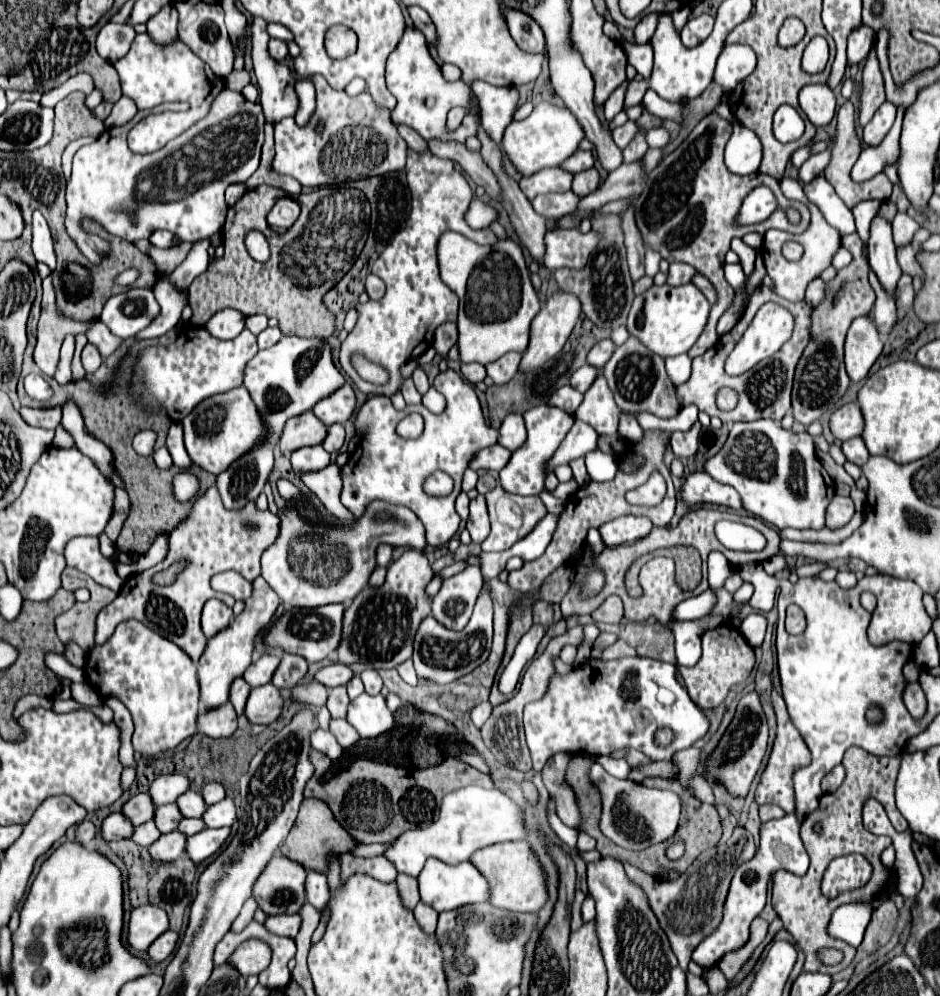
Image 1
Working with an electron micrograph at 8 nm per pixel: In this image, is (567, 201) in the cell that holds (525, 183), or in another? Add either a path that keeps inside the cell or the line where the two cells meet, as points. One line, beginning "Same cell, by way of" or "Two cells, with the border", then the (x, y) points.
Two cells, with the border (531, 201), (534, 198), (537, 198), (539, 195), (569, 192), (571, 189)

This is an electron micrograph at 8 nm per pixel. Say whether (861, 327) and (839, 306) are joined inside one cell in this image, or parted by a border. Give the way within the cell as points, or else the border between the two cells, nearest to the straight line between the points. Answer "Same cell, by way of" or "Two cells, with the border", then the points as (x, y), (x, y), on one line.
Two cells, with the border (852, 385), (845, 369), (845, 339), (852, 322), (856, 318), (860, 318), (860, 316), (870, 314)

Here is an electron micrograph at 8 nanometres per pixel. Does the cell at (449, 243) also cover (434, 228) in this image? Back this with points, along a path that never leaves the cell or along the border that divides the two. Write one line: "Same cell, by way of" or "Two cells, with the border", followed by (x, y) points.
Two cells, with the border (458, 297), (444, 284), (440, 276), (438, 242), (442, 234), (451, 231), (457, 232), (470, 240), (476, 241), (479, 245), (495, 244), (497, 239)

